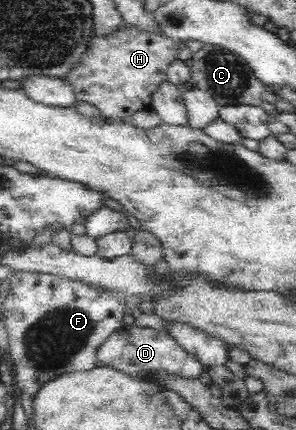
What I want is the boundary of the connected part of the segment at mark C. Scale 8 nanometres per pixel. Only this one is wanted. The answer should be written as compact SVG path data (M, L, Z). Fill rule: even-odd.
M204 44L200 50L191 54L188 66L191 72L191 84L207 92L219 107L262 104L262 94L268 91L266 85L256 77L250 66L240 55L226 50L222 46Z

